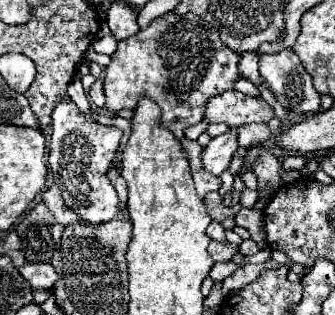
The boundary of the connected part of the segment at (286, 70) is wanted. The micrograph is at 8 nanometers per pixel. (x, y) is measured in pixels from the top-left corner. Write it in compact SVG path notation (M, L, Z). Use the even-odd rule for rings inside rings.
M291 48L259 56L259 72L281 106L303 114L319 112L319 92Z

